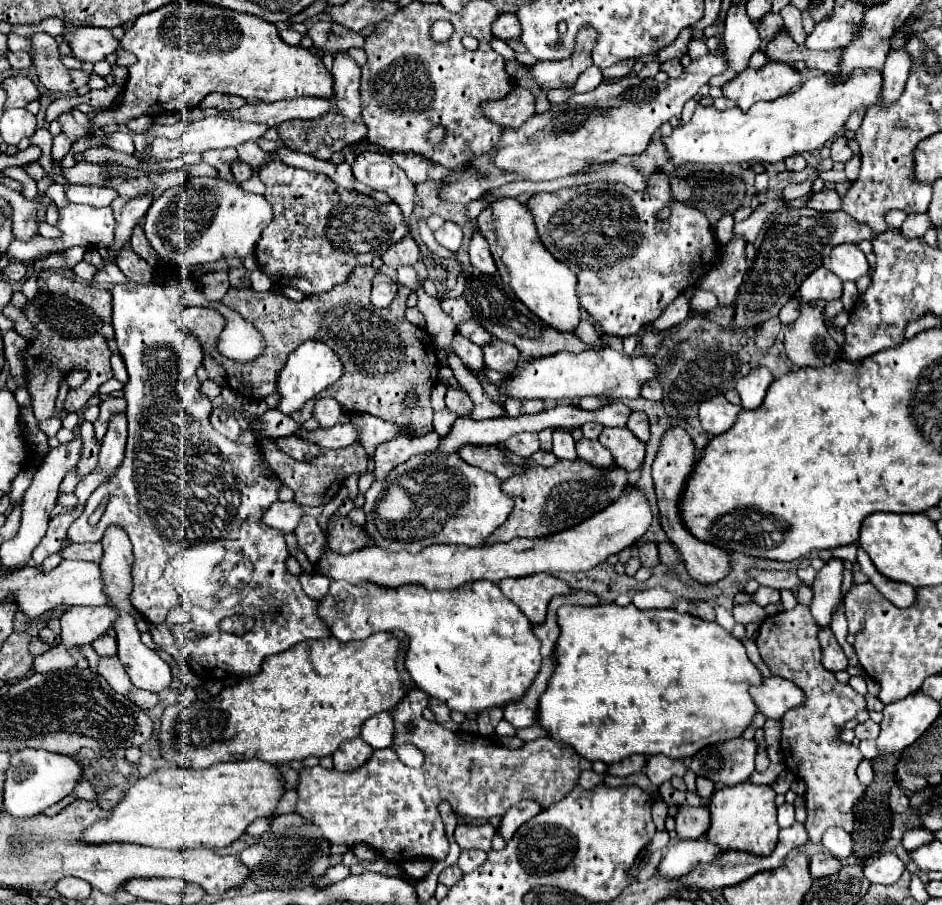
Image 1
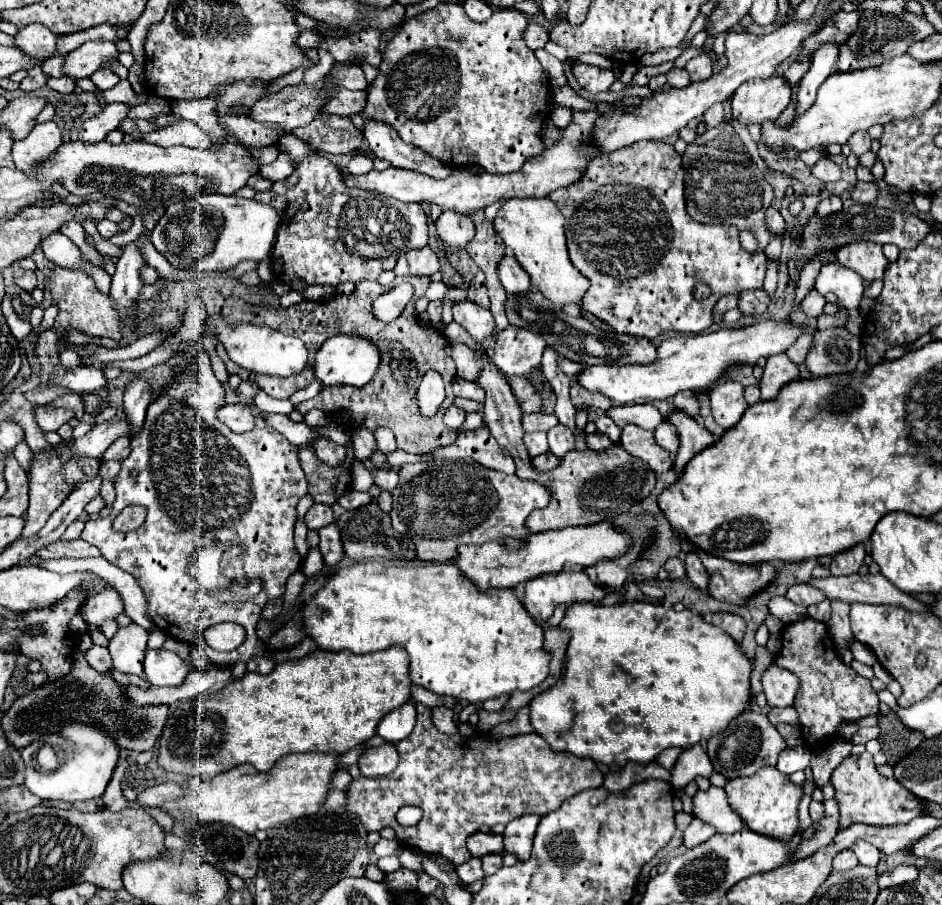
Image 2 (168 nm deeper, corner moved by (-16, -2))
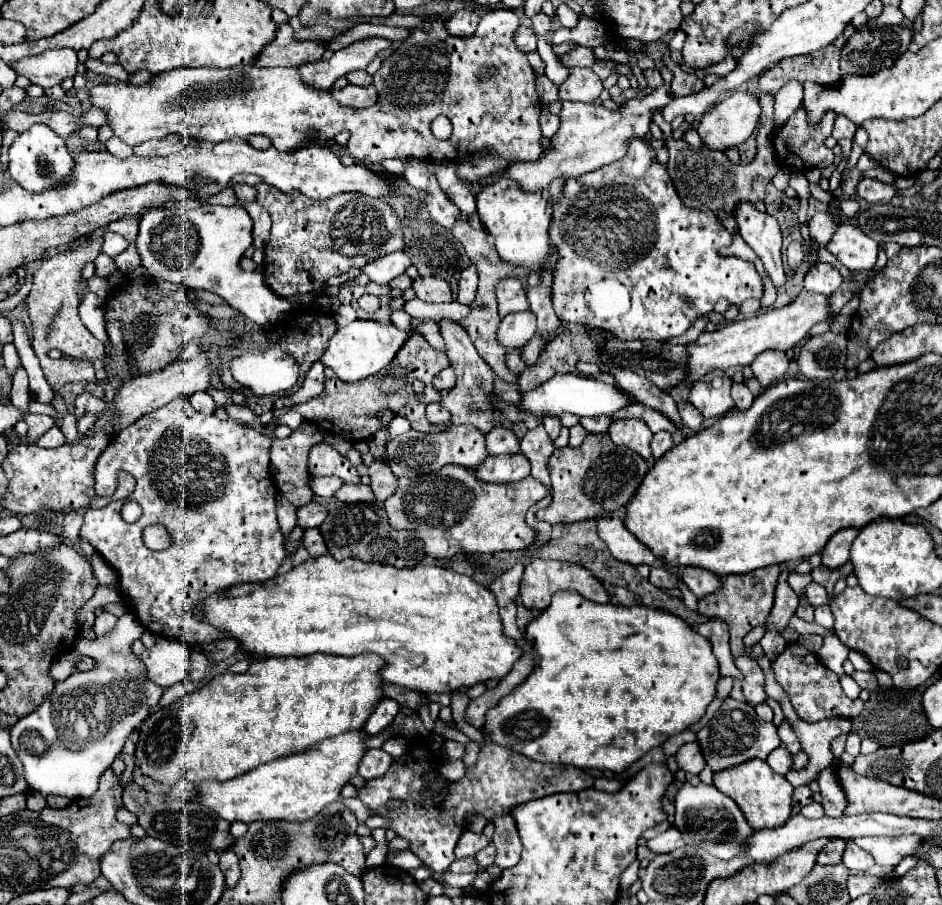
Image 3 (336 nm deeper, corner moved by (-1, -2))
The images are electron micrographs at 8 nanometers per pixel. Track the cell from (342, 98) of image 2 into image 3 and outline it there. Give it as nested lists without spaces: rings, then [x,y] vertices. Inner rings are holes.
[[[347,85],[343,89],[331,91],[331,95],[345,107],[369,107],[377,101],[377,91],[371,87],[357,87],[357,85]]]

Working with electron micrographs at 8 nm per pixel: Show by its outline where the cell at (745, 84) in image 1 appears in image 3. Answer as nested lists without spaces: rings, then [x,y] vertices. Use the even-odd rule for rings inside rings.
[[[737,91],[705,113],[697,133],[707,147],[723,151],[743,143],[759,125],[759,117],[759,99],[749,91]]]

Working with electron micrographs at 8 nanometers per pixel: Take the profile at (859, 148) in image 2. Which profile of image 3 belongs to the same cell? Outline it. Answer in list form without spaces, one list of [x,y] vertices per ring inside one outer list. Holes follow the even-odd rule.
[[[837,117],[835,127],[833,127],[833,137],[837,141],[841,141],[841,139],[851,139],[853,141],[855,129],[857,129],[857,125],[853,125],[847,117]]]

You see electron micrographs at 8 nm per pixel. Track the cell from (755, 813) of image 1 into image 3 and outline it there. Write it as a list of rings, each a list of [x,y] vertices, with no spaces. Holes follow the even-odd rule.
[[[747,761],[745,765],[737,765],[737,769],[727,769],[725,773],[717,773],[713,775],[713,785],[739,805],[747,823],[755,831],[781,827],[791,815],[793,787],[783,775],[773,773],[773,769],[769,769],[765,761]]]

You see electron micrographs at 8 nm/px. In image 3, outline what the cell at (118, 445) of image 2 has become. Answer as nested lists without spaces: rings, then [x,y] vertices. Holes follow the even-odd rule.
[[[79,437],[73,445],[61,445],[55,449],[43,449],[39,445],[15,445],[5,461],[3,469],[9,477],[9,491],[3,501],[7,511],[15,511],[17,517],[39,515],[45,511],[69,513],[83,511],[91,505],[95,495],[95,463],[107,449],[109,437]]]

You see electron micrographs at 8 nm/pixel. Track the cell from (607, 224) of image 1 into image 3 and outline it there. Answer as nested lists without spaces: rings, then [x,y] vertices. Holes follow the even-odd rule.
[[[631,139],[627,145],[627,153],[623,159],[601,167],[599,171],[581,175],[577,179],[569,179],[563,185],[563,193],[559,199],[551,199],[551,207],[553,207],[553,219],[551,219],[551,241],[557,247],[559,259],[553,271],[553,285],[551,285],[551,299],[553,299],[553,309],[557,313],[559,319],[563,319],[565,323],[573,323],[573,325],[589,325],[589,327],[601,327],[603,331],[613,333],[619,339],[639,339],[639,341],[663,341],[675,335],[685,333],[691,323],[701,315],[701,313],[711,313],[713,305],[717,303],[719,297],[729,299],[731,305],[741,305],[745,299],[755,297],[761,299],[763,291],[761,291],[761,277],[755,271],[753,263],[737,259],[737,257],[723,257],[719,253],[721,247],[727,247],[731,243],[731,233],[723,227],[723,223],[713,217],[713,213],[689,213],[689,209],[685,209],[685,205],[681,205],[681,199],[677,197],[673,183],[669,181],[667,169],[665,165],[661,165],[657,161],[657,151],[643,139]],[[685,297],[689,297],[693,301],[693,305],[685,303]]]

